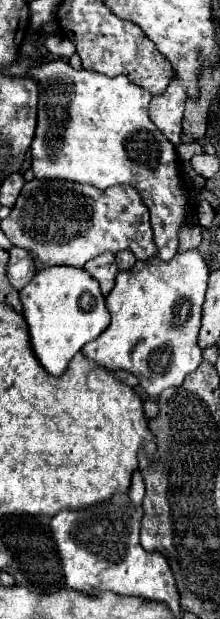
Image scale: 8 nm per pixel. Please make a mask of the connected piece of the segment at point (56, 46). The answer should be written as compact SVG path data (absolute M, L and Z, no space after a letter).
M50 35L44 39L44 45L46 49L56 55L56 57L62 57L62 59L68 59L72 53L74 53L74 43L64 39L64 37L56 37L56 35Z

